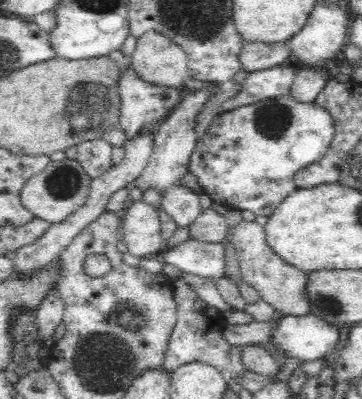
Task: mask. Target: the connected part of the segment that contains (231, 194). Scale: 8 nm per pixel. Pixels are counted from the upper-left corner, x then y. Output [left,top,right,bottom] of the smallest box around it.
[189,94,336,216]

